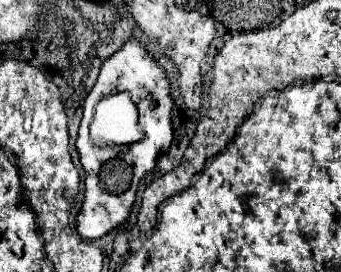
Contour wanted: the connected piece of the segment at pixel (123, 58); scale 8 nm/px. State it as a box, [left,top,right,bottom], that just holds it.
[76,40,172,240]

